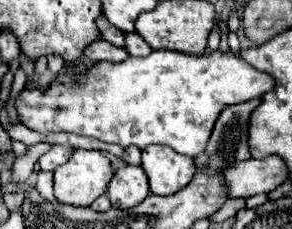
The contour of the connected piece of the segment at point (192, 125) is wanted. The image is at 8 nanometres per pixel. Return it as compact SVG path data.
M230 48L226 52L212 50L202 56L174 50L156 50L146 58L130 56L120 64L100 62L84 76L58 76L44 90L44 94L40 88L30 84L16 98L16 110L20 122L36 132L74 132L102 142L120 144L124 148L134 144L140 150L148 148L150 144L166 144L178 154L198 158L204 152L204 144L212 134L218 114L226 106L248 102L252 98L262 98L274 86L276 82L268 72L258 72L252 64L248 64L240 54L234 54Z

